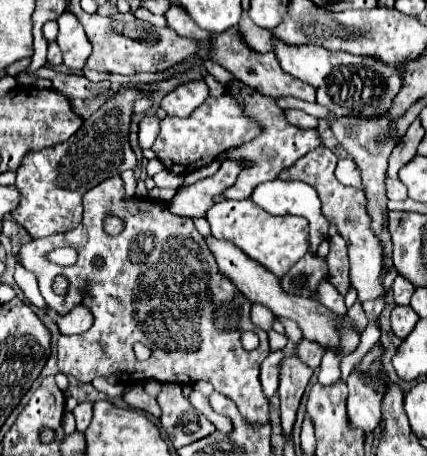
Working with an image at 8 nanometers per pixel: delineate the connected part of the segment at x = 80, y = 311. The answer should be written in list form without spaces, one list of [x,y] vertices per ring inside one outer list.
[[[79,303],[77,307],[73,307],[67,315],[57,315],[57,312],[52,309],[45,310],[57,325],[59,325],[59,331],[63,335],[73,335],[73,333],[85,333],[91,325],[93,325],[93,315],[91,311]]]

